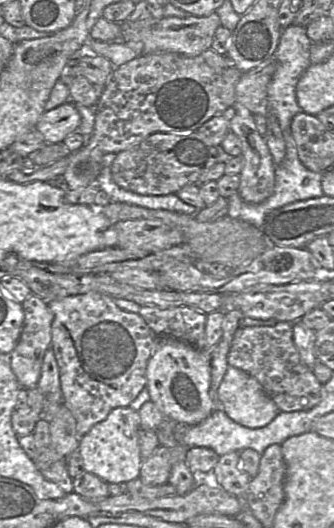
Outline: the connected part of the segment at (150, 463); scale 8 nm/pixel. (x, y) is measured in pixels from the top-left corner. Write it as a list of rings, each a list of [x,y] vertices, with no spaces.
[[[181,445],[158,446],[151,456],[142,461],[138,478],[147,485],[168,483],[172,465],[177,460],[185,459],[185,452]]]

